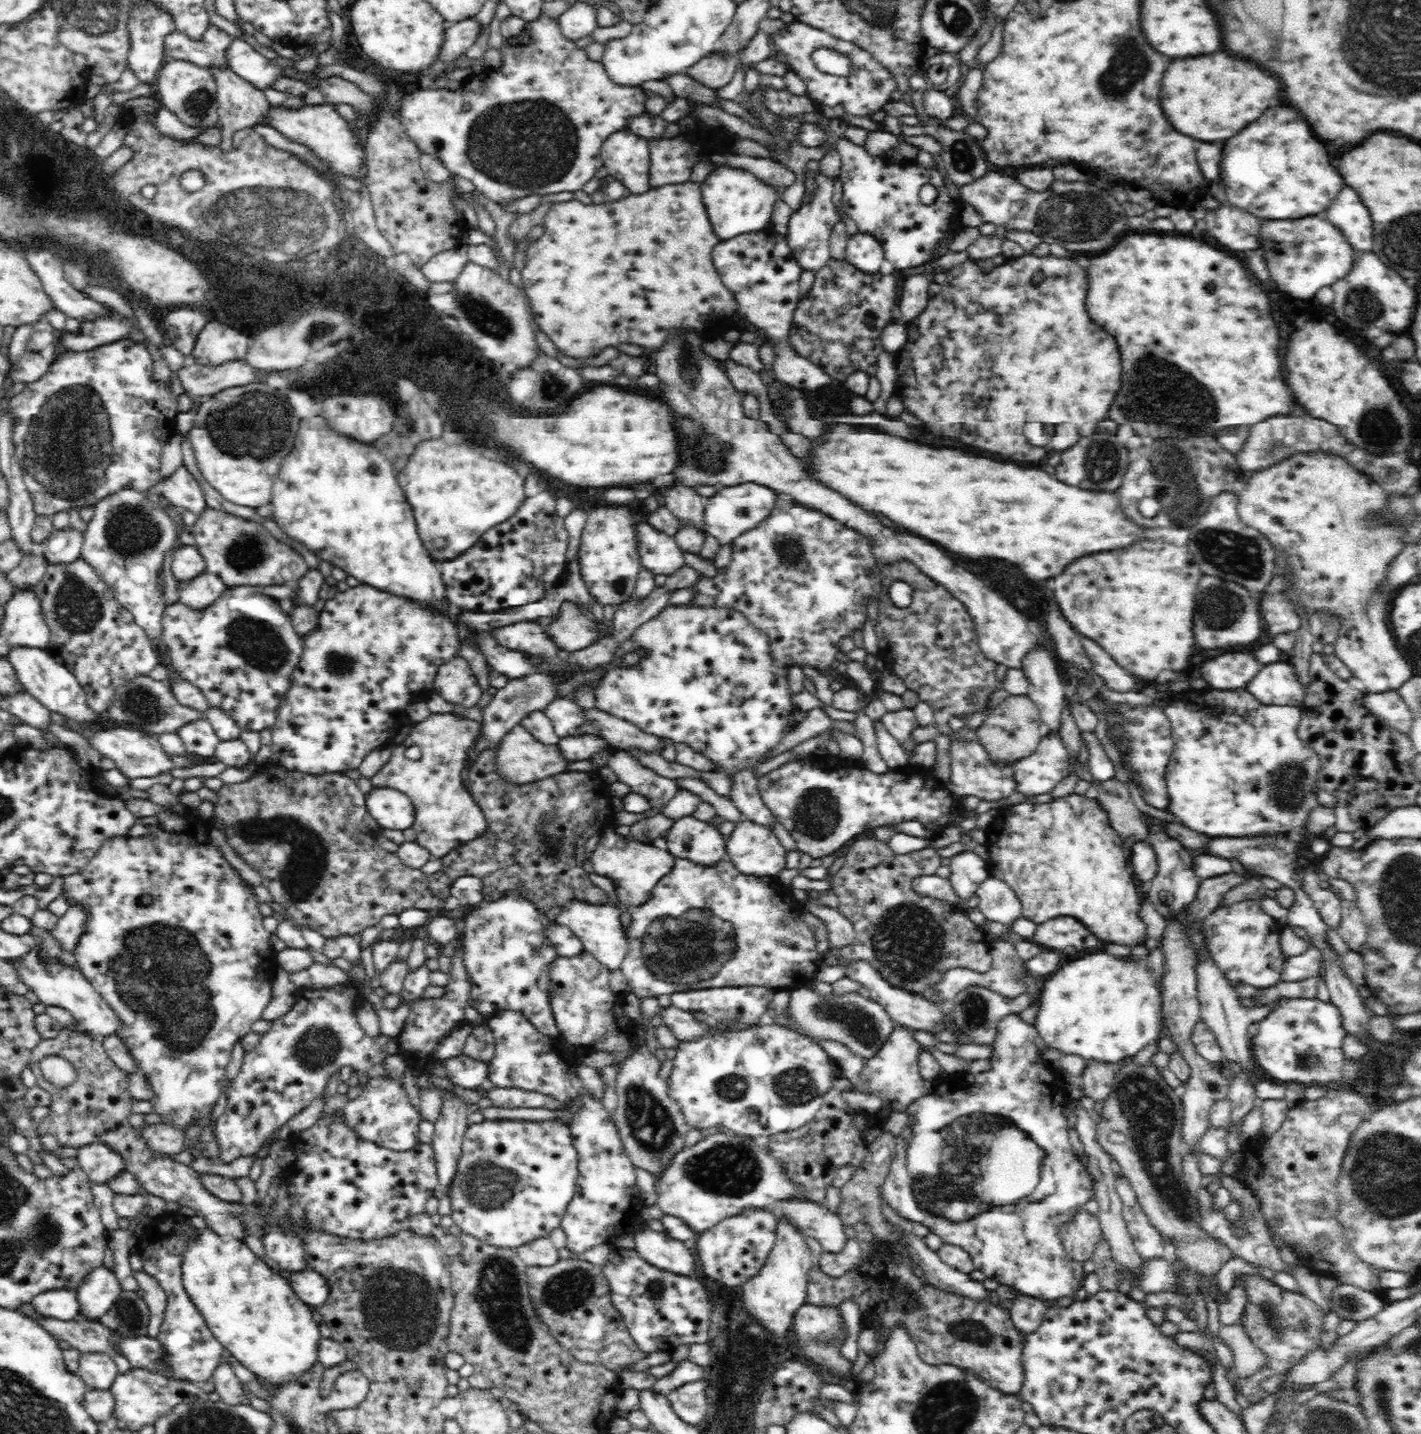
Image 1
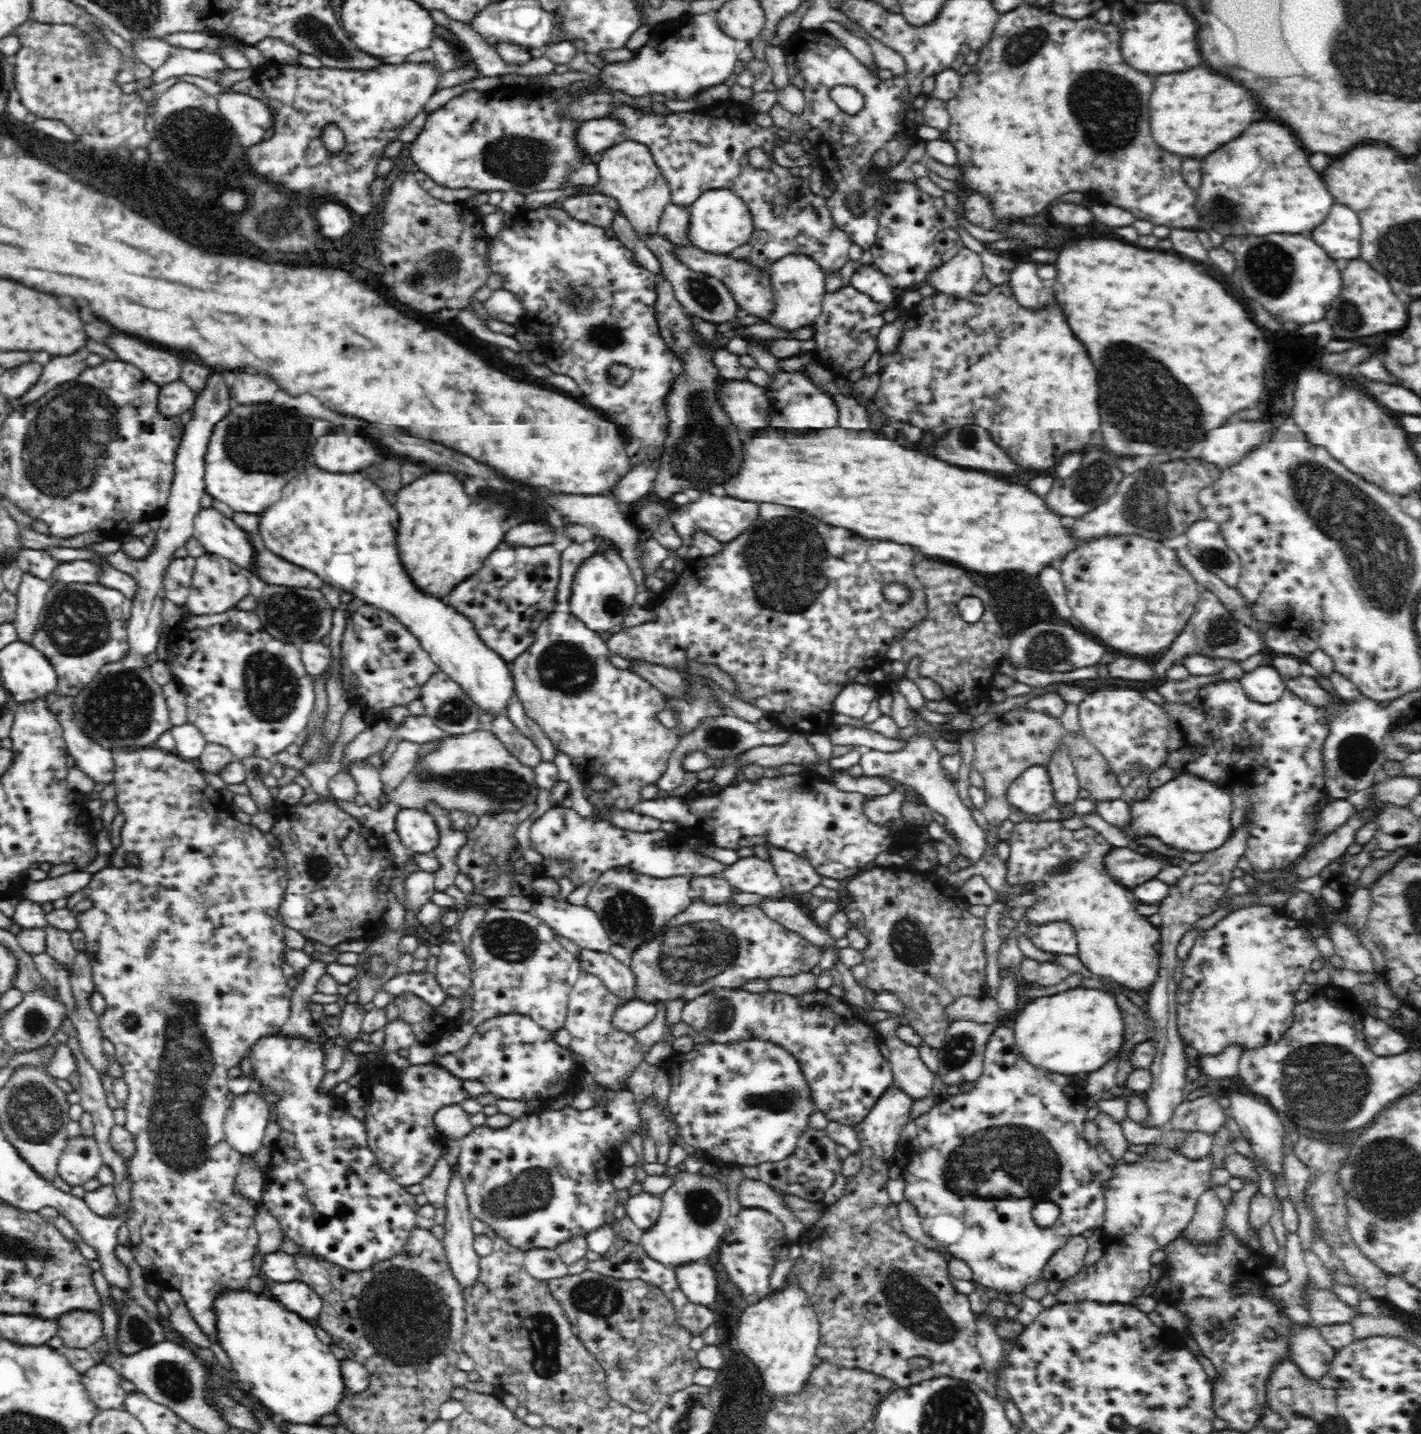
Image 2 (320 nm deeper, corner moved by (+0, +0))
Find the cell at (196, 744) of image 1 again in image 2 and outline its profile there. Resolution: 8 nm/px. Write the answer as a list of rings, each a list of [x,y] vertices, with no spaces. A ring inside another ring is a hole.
[[[190,722],[174,725],[169,731],[176,744],[174,753],[184,760],[198,759],[208,744],[202,731]]]

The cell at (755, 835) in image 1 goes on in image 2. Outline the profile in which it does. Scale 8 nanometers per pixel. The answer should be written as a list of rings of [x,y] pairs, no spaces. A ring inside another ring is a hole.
[[[755,856],[738,858],[734,864],[725,866],[720,873],[728,883],[742,893],[752,893],[760,897],[785,898],[780,878],[772,861]]]

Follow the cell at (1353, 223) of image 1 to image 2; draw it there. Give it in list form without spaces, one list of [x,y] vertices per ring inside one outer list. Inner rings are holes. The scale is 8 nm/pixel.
[[[1334,204],[1330,214],[1328,214],[1328,218],[1312,234],[1314,234],[1312,237],[1316,239],[1316,243],[1328,251],[1328,255],[1332,254],[1332,258],[1340,258],[1340,264],[1344,260],[1360,259],[1362,226],[1360,226],[1358,214],[1350,206]]]

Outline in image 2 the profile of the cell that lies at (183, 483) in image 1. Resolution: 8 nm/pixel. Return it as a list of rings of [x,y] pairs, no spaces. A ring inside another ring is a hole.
[[[212,504],[208,508],[201,508],[193,518],[193,536],[200,544],[204,545],[208,555],[218,555],[234,564],[240,565],[245,570],[251,569],[251,560],[254,558],[254,551],[247,541],[247,533],[233,522],[231,517],[222,514]]]

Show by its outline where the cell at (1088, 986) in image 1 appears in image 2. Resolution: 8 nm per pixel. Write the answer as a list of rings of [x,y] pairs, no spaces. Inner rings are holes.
[[[1077,986],[1029,1000],[1014,1016],[1014,1037],[1028,1061],[1046,1071],[1087,1074],[1117,1058],[1124,1044],[1124,1013],[1111,991]]]

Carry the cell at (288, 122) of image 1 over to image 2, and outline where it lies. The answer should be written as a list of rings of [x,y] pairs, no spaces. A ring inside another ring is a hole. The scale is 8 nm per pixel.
[[[223,92],[216,97],[222,116],[232,123],[242,146],[249,148],[259,143],[274,128],[274,110],[267,99],[241,92]]]

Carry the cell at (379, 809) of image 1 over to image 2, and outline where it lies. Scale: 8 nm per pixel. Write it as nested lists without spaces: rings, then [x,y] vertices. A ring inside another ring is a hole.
[[[400,807],[394,833],[414,853],[432,854],[437,843],[438,829],[433,817],[425,810]]]

